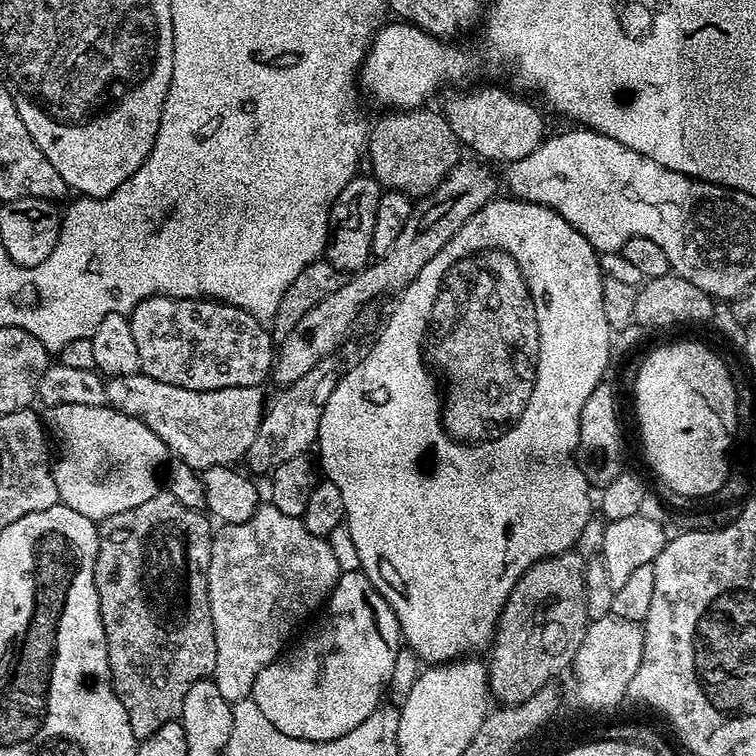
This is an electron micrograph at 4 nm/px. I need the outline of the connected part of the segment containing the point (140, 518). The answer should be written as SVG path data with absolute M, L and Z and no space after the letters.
M160 490L157 491L154 498L142 502L142 506L134 506L134 510L122 510L122 514L114 514L99 525L100 545L94 566L94 586L98 590L100 599L100 613L106 634L112 688L118 694L122 706L126 706L126 718L130 718L130 730L135 734L137 741L145 740L150 734L154 734L159 728L169 724L171 720L179 720L182 702L186 702L186 694L190 694L190 686L194 686L194 682L199 680L209 679L216 671L214 628L208 601L208 563L210 562L214 527L212 528L213 521L199 507L197 508L191 508L190 505L183 504L178 497Z

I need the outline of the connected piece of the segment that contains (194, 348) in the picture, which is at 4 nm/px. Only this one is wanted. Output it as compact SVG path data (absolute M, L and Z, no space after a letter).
M151 296L136 305L128 325L138 346L140 372L170 386L199 392L234 386L260 386L273 371L274 341L271 331L246 310L233 304L223 304L221 300Z

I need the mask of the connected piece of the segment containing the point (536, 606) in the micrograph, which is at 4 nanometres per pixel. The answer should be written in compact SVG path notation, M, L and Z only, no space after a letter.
M573 550L539 560L524 571L514 590L510 590L508 600L500 611L500 620L496 624L494 639L490 644L492 661L489 659L486 664L489 693L493 697L497 696L501 705L521 704L541 688L549 687L553 683L552 679L563 668L565 671L571 665L590 623L586 609L586 560L578 553L579 551Z

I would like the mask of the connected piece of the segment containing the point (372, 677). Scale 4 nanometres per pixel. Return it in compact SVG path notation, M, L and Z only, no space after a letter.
M357 570L354 572L341 571L338 582L334 586L331 596L328 597L323 605L324 621L301 642L300 645L289 647L283 653L279 660L275 660L270 666L266 666L257 674L256 681L252 687L251 699L258 706L258 710L262 710L262 714L266 714L266 718L270 718L270 722L274 722L274 726L278 726L278 730L282 730L282 734L286 734L290 738L302 738L303 740L337 740L346 734L350 734L350 730L354 730L354 726L358 726L362 722L366 722L366 718L370 718L370 714L375 708L381 707L384 696L384 687L392 680L392 675L396 672L396 640L398 644L398 629L396 626L396 615L382 594L378 594L378 590L372 588L372 584L365 578L364 573Z

